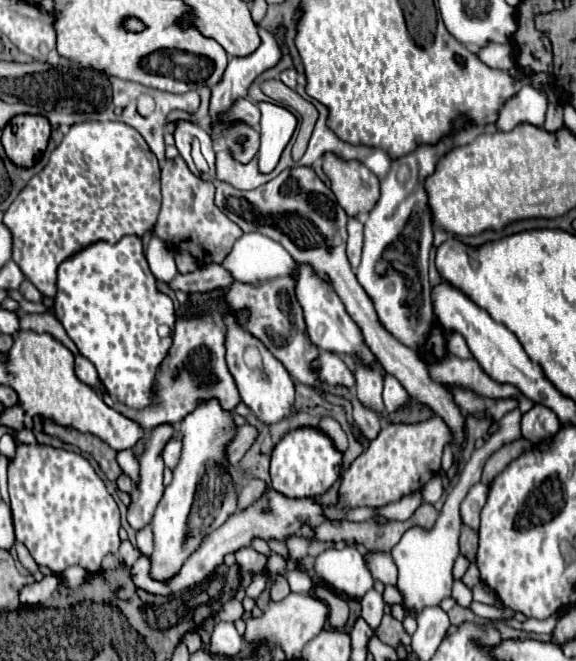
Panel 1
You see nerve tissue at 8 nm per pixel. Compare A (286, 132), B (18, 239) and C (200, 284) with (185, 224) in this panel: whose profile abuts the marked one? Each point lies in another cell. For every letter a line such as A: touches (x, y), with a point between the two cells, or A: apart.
A: apart
B: touches (160, 197)
C: touches (210, 264)

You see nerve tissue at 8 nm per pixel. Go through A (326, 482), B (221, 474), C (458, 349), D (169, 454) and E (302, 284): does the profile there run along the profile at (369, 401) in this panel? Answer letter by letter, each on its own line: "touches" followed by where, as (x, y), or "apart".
A: apart
B: apart
C: apart
D: apart
E: touches (365, 365)

